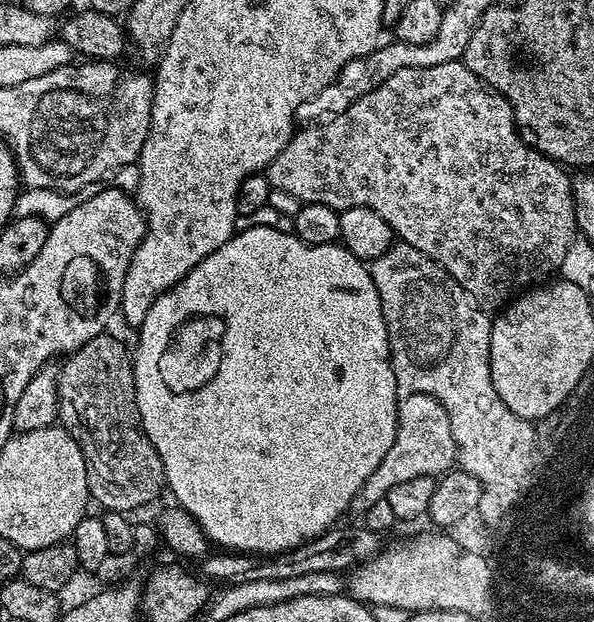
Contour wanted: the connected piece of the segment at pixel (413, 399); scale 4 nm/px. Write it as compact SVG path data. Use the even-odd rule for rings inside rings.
M407 394L397 403L397 435L395 444L383 456L383 461L371 476L367 476L367 484L355 492L355 500L351 500L349 510L357 513L357 516L364 516L367 508L379 500L388 498L391 488L395 484L404 484L406 480L415 480L415 476L428 476L437 478L440 475L448 474L450 470L458 465L457 445L455 436L451 436L451 420L439 404L426 394Z

